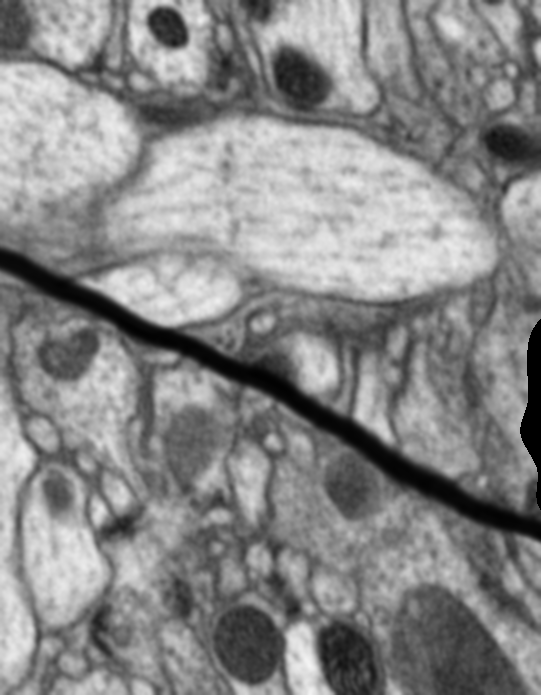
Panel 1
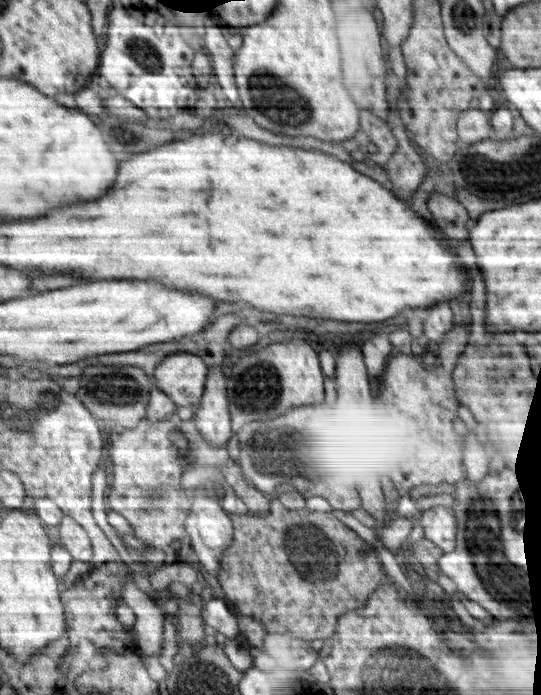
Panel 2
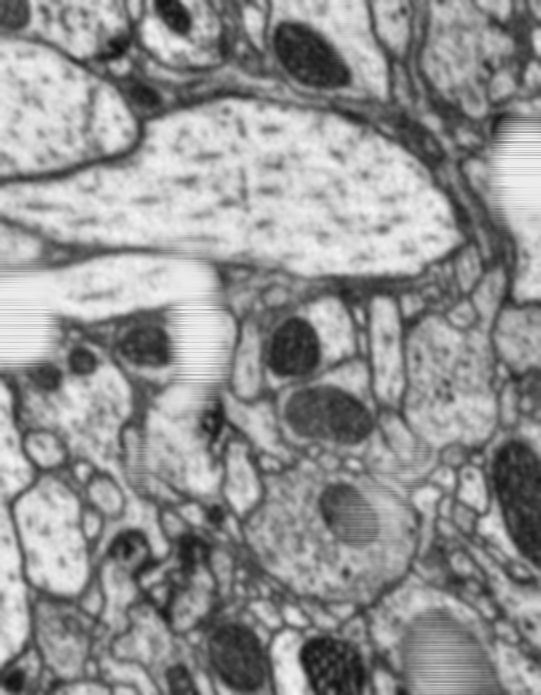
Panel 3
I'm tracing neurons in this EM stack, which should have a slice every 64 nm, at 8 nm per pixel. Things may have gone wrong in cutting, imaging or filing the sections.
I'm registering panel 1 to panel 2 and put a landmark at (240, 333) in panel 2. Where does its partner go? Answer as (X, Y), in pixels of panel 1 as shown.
(262, 316)

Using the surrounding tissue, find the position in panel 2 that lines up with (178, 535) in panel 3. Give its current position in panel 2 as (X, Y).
(145, 573)

